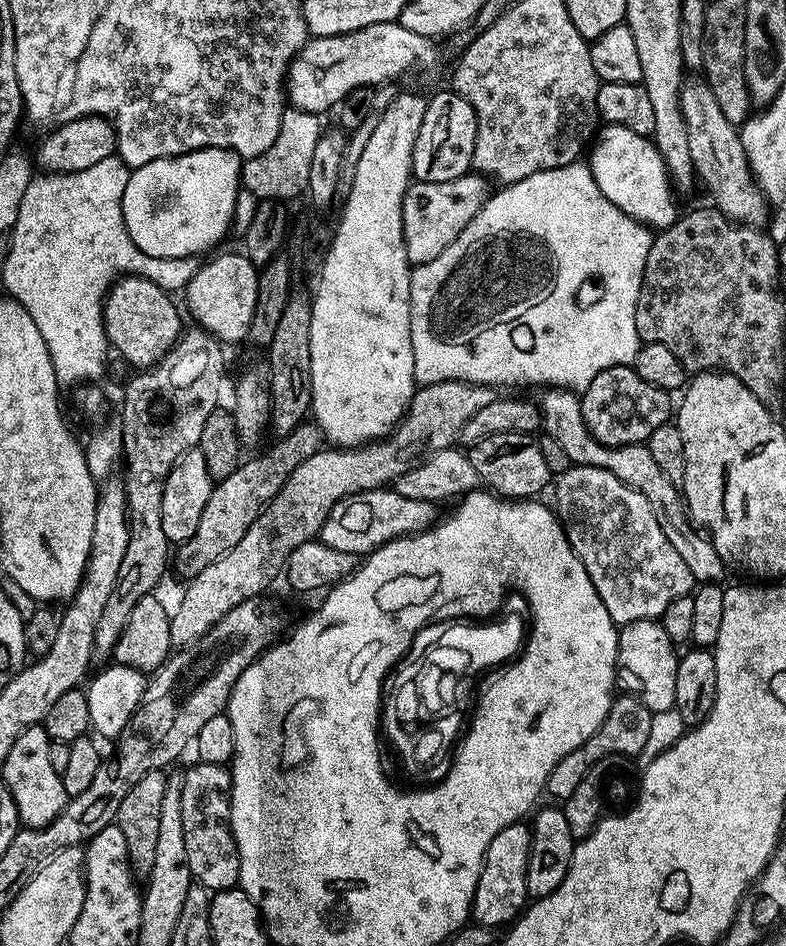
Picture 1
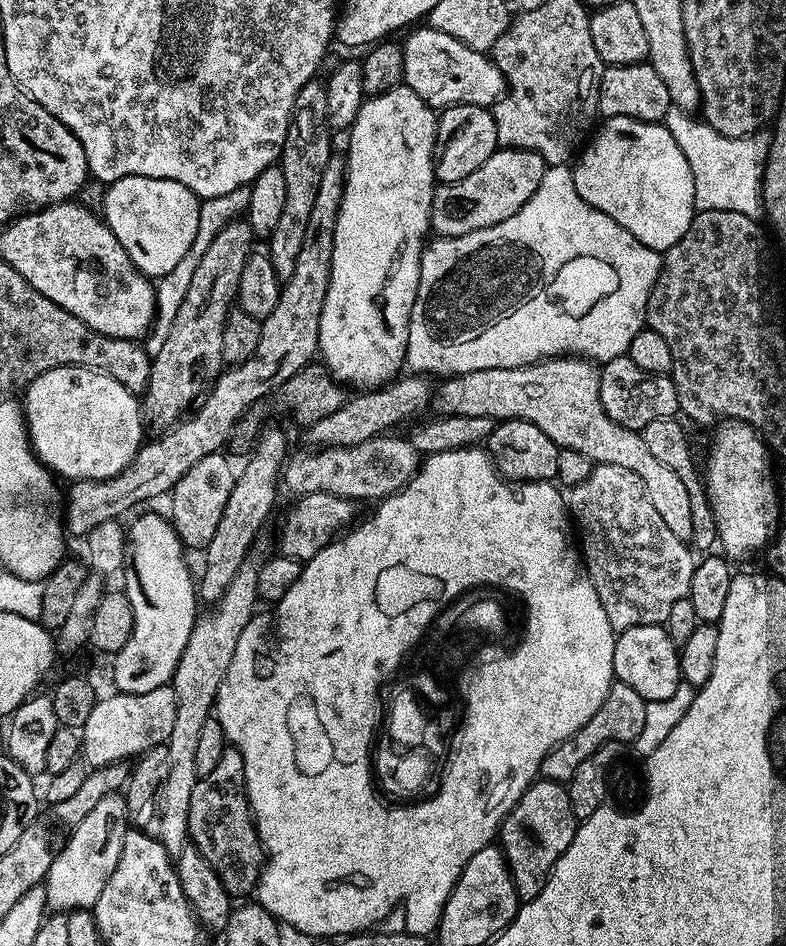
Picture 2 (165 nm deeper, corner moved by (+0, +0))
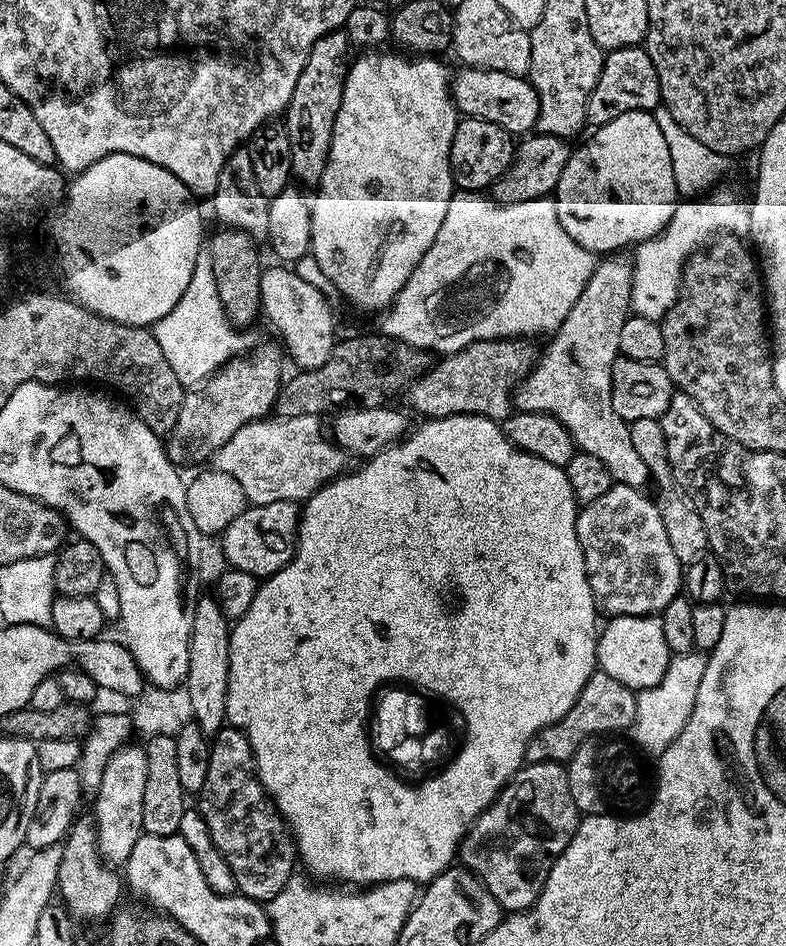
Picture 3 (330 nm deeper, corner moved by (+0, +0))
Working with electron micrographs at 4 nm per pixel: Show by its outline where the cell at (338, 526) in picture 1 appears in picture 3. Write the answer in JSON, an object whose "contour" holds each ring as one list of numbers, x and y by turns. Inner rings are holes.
{"contour":[[295,500,252,504,244,509,219,537,218,543,224,547,228,568,246,570,258,578,273,576,292,560,296,553,296,537,300,534,300,514,302,508]]}

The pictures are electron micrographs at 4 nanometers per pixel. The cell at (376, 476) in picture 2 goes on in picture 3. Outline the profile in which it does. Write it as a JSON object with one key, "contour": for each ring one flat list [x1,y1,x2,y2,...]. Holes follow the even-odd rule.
{"contour":[[285,416,250,422,242,426,242,430,238,430,238,434,230,438,230,442,226,442,216,451,214,466,219,472,230,474,230,478,236,479,252,504,308,500,319,488,335,480,349,467,349,453,329,438,325,429,324,432,320,429,320,423,322,420,319,416]]}

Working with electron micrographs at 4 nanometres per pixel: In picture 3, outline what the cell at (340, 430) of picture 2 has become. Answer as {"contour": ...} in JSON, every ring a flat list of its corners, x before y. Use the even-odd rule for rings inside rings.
{"contour":[[520,338,486,340,483,344,471,344,469,348,447,353,408,385,407,407,433,420,447,416,484,416,487,420,503,422,514,411,514,388,511,383,508,385,508,376,519,377,534,363,534,352,532,356,524,344,527,343]]}

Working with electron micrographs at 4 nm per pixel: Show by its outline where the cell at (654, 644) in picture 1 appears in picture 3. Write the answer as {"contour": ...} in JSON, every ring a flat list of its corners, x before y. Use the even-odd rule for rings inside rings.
{"contour":[[659,615,613,616,606,624,608,625,605,628,603,625,596,641,599,671,610,674,610,678,633,690,658,686,658,682,662,682,662,674,666,674,670,659]]}

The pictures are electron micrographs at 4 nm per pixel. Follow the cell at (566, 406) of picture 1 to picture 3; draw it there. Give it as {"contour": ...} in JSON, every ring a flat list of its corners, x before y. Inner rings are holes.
{"contour":[[616,258,597,263,578,302,549,339,553,340,548,349,541,356,539,353,521,384,515,385,514,408,558,418,570,430,577,449,599,458,615,483,644,490,650,484,648,467,630,442,629,421,619,416,612,401,612,367,620,356,618,334,622,334,622,322,630,315,632,289,632,264,612,259]]}

